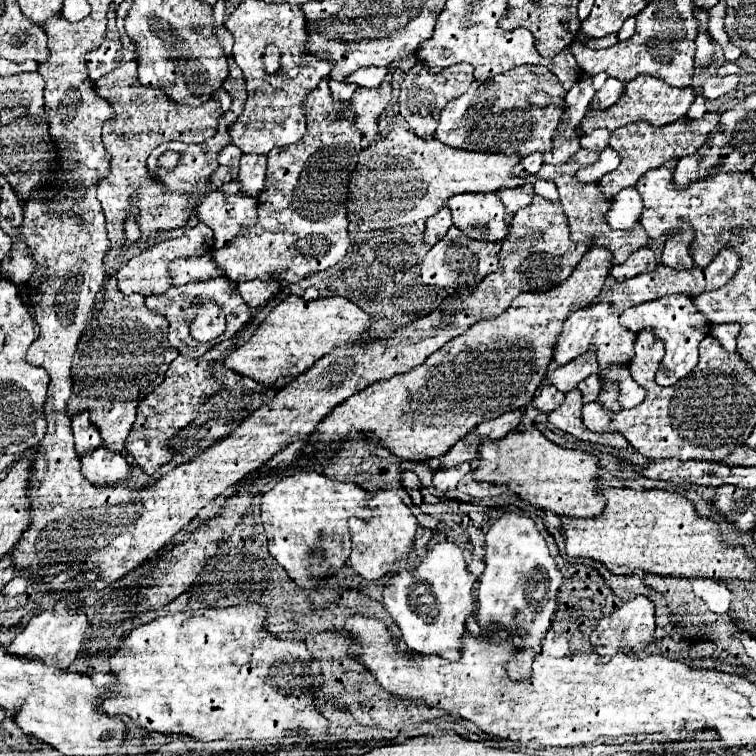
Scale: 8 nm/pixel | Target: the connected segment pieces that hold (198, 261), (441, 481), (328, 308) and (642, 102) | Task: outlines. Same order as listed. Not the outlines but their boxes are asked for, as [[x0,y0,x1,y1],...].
[[169,254,225,286],[433,462,471,492],[225,296,373,390],[581,74,695,135]]

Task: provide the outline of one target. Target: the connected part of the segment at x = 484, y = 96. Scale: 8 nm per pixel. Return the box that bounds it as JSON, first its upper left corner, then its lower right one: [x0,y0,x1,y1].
[433,66,565,156]

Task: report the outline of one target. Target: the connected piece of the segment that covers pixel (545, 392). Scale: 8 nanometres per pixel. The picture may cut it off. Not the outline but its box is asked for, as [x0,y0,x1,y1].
[533,386,565,414]

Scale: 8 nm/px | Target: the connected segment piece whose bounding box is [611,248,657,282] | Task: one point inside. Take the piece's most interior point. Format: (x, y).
(643, 260)

